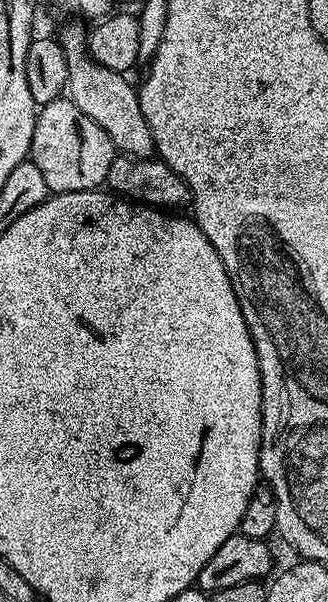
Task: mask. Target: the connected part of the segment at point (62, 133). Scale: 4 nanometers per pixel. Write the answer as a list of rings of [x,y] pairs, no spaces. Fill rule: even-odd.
[[[67,98],[55,100],[43,105],[35,113],[30,159],[38,166],[38,170],[42,170],[42,178],[46,178],[49,193],[90,192],[99,189],[105,183],[111,162],[117,155],[116,147],[110,142],[106,130],[102,130],[98,122],[86,118],[86,114],[82,114],[82,110],[78,110],[78,106],[74,106],[72,100]]]

